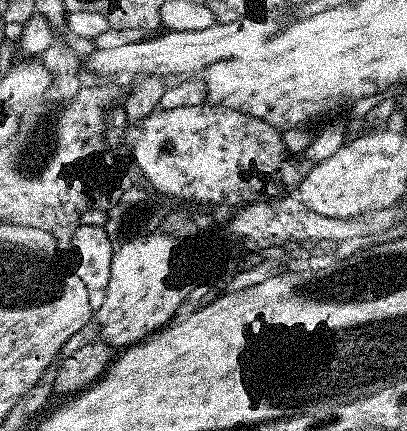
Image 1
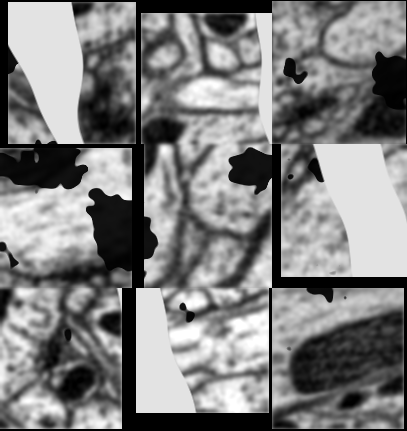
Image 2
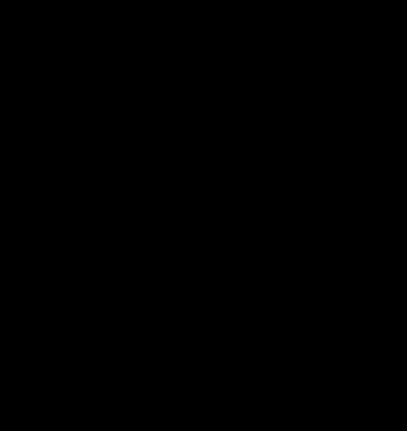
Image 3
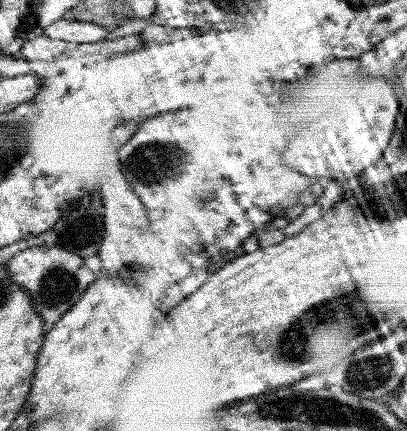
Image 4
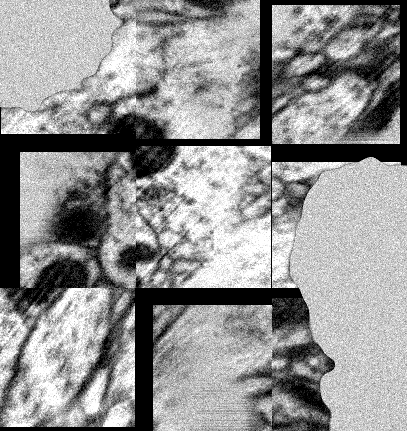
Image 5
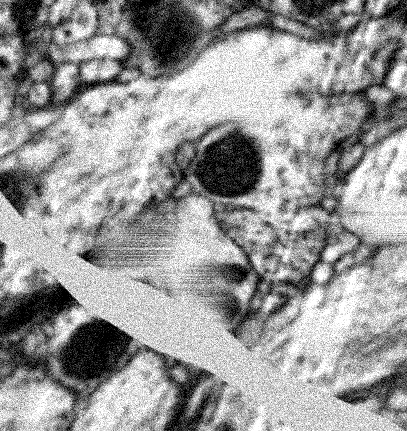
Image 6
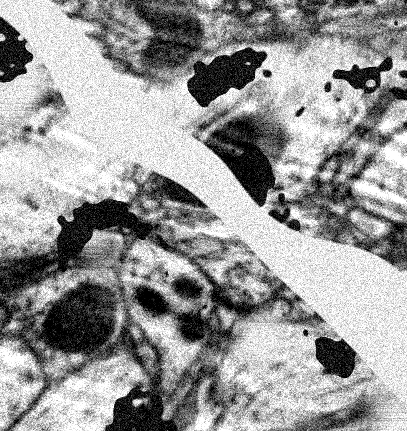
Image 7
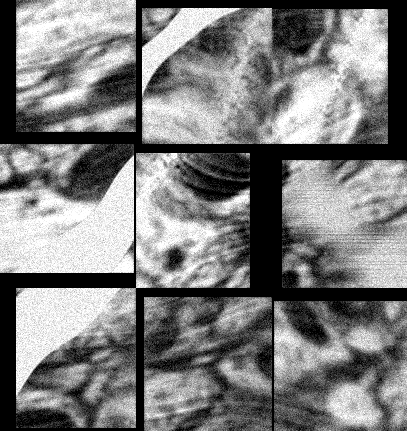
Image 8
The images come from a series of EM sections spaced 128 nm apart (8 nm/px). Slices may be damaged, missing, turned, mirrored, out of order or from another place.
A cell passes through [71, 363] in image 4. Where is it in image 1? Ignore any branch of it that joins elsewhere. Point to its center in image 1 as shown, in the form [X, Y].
[146, 279]

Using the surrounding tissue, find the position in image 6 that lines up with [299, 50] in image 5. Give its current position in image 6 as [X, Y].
[370, 84]

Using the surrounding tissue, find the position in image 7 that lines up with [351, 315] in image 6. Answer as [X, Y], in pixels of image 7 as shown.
[297, 357]

